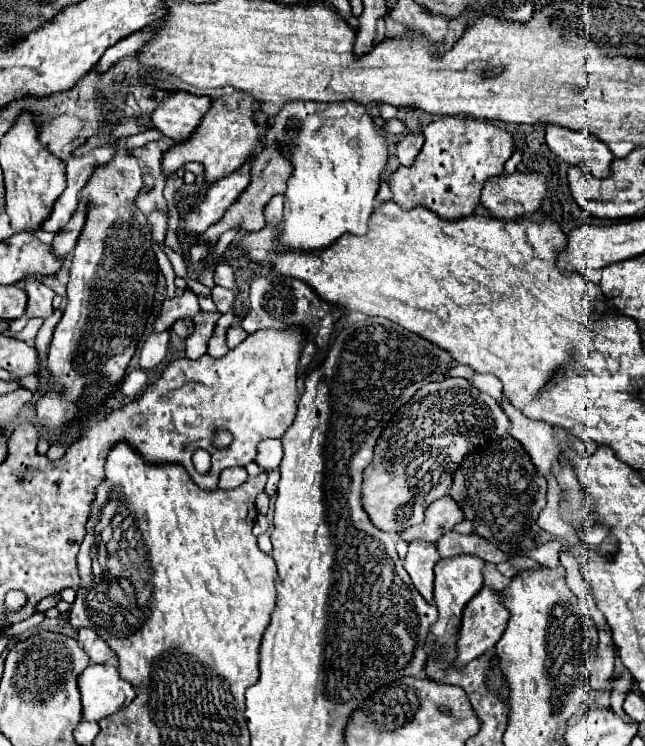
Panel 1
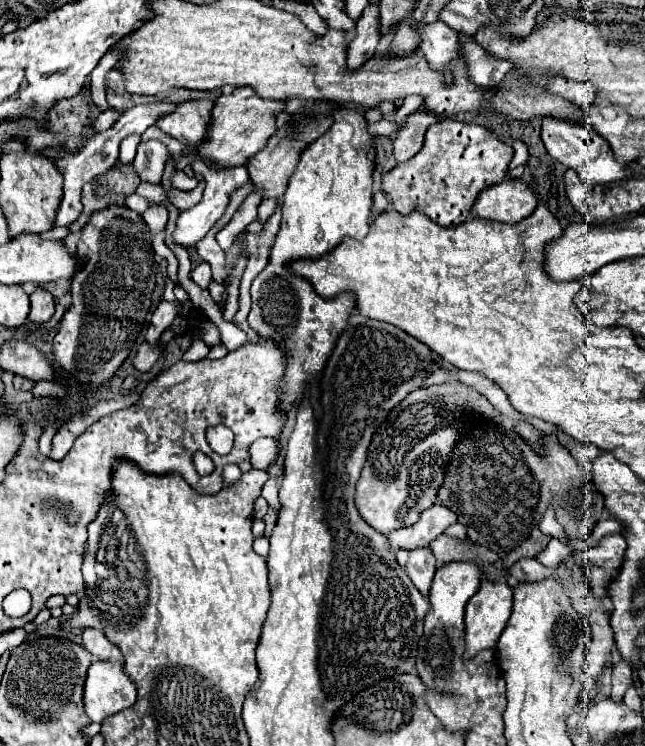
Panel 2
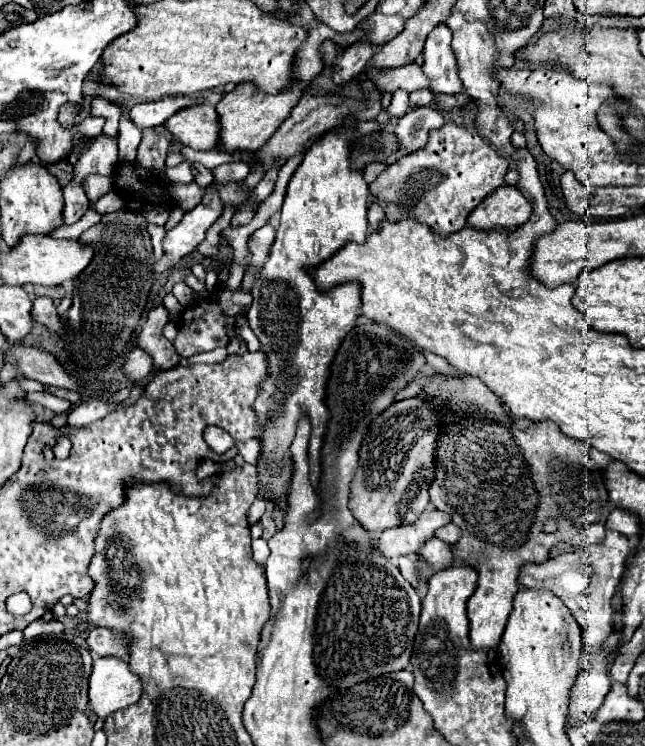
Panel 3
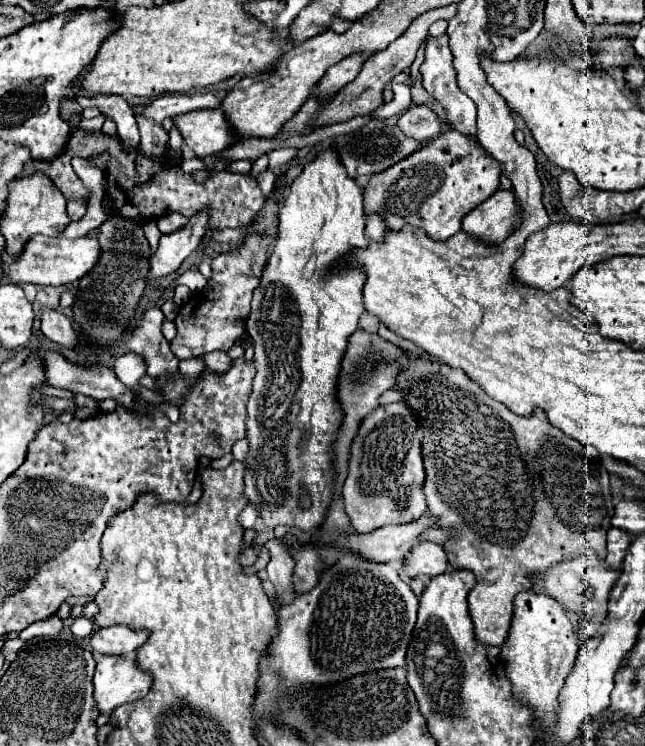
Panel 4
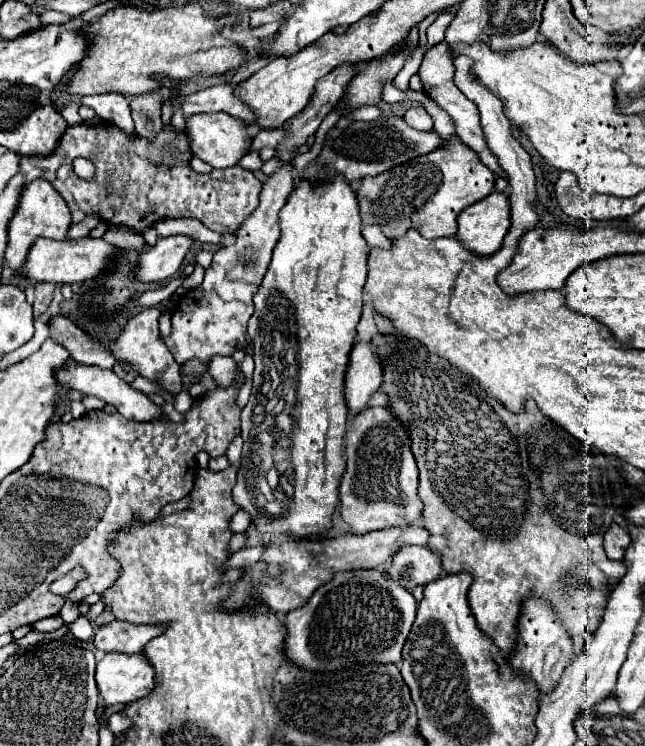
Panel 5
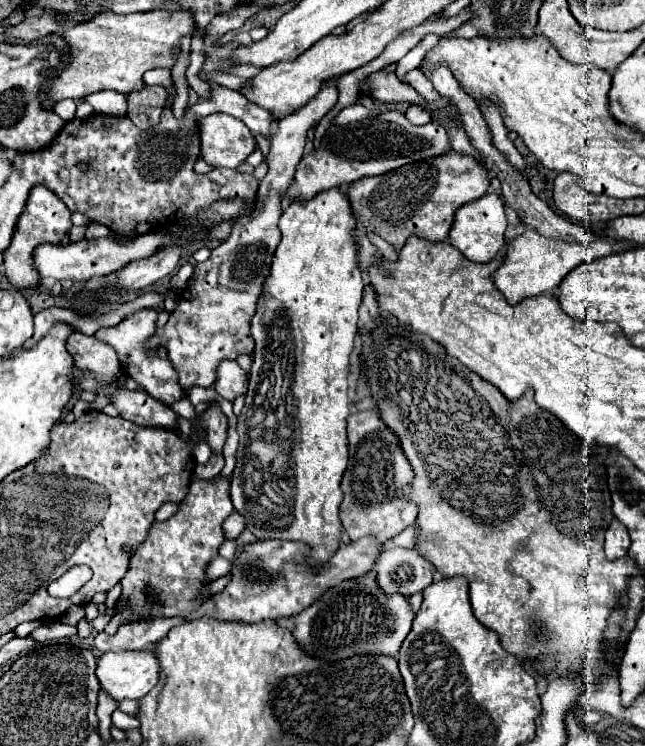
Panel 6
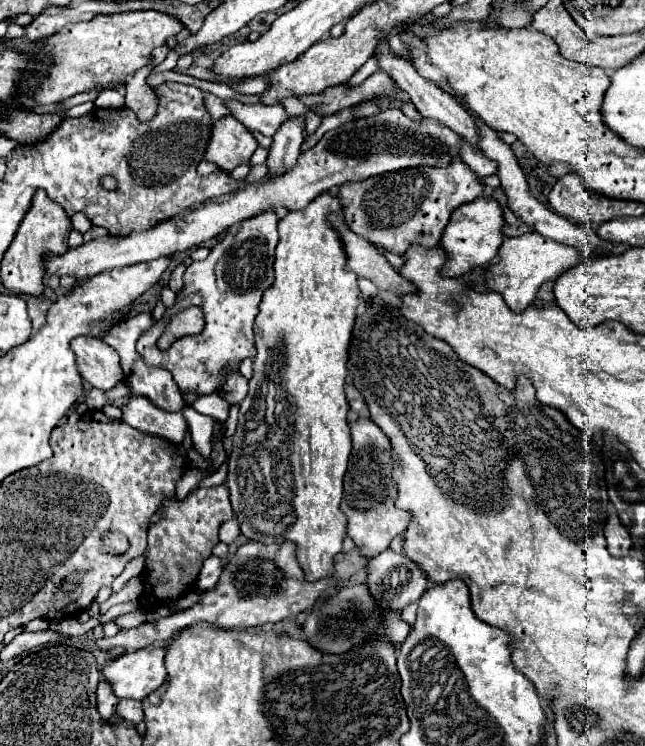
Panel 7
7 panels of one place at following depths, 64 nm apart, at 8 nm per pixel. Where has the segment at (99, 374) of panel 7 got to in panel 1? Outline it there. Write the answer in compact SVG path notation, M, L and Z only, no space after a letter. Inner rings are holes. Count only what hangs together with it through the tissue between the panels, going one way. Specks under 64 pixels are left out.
M26 276L24 280L26 284L26 294L28 294L28 308L26 308L26 316L28 318L34 318L34 316L40 316L40 318L48 318L54 310L52 310L52 298L54 298L54 292L44 286L36 276Z

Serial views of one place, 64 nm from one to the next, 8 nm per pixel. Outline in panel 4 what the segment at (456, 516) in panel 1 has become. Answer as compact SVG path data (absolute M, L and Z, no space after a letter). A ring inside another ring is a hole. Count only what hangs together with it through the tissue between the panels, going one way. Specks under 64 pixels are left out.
M426 512L420 520L400 526L384 526L370 534L352 534L350 550L374 560L374 562L390 562L402 560L412 552L414 544L420 544L420 536L426 528L436 526L436 516Z

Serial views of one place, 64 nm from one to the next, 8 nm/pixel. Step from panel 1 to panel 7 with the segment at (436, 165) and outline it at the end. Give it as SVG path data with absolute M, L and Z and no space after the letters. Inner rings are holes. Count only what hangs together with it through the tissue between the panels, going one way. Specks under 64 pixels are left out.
M460 158L444 168L404 168L362 182L348 182L340 188L340 202L346 224L374 246L384 246L394 254L404 254L410 244L432 248L440 244L442 232L452 212L482 196L484 184L480 176Z

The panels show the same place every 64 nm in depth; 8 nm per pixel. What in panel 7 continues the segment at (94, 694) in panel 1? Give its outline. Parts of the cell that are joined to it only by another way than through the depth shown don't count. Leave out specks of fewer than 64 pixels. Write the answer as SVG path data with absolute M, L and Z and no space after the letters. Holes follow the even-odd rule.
M142 648L106 660L102 666L102 680L108 680L118 698L146 698L166 680L164 648Z

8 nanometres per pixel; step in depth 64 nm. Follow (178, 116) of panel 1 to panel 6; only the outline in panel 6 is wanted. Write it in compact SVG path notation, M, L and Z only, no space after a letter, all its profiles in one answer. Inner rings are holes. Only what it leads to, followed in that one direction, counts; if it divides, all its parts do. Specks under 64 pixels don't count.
M228 114L198 118L200 156L214 168L238 168L256 148L248 126Z

